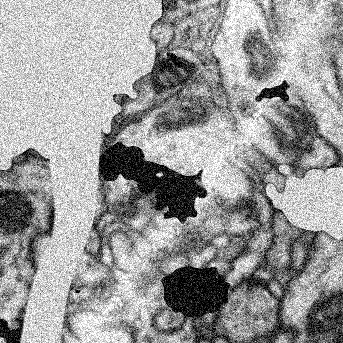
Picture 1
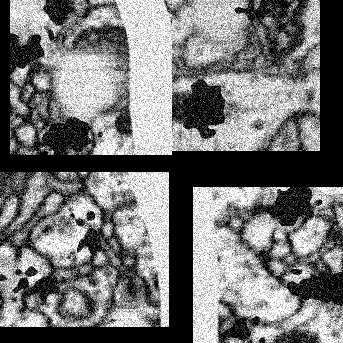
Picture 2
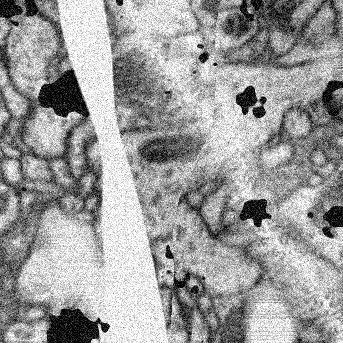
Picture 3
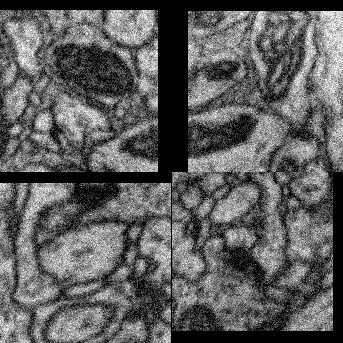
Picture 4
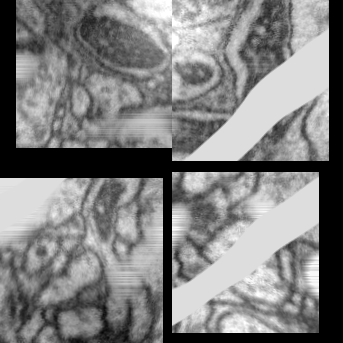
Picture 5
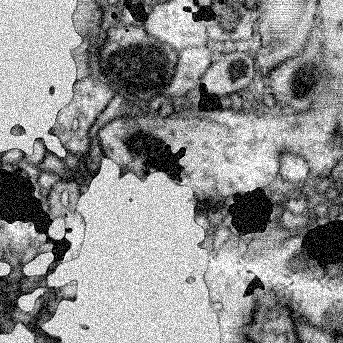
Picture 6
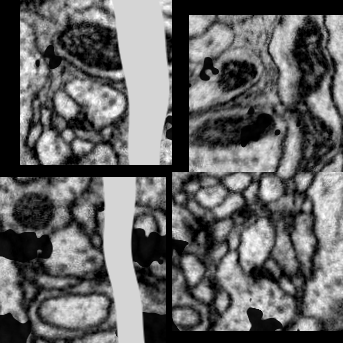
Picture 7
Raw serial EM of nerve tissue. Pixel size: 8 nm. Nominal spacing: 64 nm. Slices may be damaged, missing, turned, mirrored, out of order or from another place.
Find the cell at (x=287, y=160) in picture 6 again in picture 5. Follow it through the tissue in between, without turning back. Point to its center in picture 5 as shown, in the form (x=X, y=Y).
(x=127, y=218)

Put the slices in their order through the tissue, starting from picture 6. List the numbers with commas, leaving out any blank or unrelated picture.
6, 3, 2, 4, 5, 7, 1

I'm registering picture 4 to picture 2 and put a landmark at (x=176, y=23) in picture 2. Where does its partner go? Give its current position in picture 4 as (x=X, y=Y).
(x=153, y=59)

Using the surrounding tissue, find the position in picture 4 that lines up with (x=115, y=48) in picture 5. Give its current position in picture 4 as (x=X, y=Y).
(x=81, y=74)

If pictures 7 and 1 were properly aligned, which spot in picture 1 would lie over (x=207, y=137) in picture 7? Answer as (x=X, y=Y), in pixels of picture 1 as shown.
(x=158, y=130)

